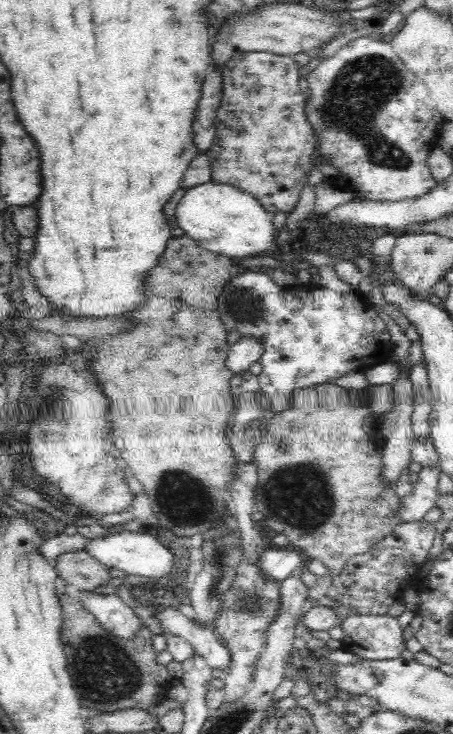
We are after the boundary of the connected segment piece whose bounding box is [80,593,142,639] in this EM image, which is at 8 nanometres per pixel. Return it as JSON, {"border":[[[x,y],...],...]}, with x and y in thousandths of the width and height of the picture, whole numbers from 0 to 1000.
{"border":[[[185,808],[177,819],[210,839],[210,845],[252,868],[289,871],[313,853],[302,837],[258,811],[210,809],[194,813]]]}

